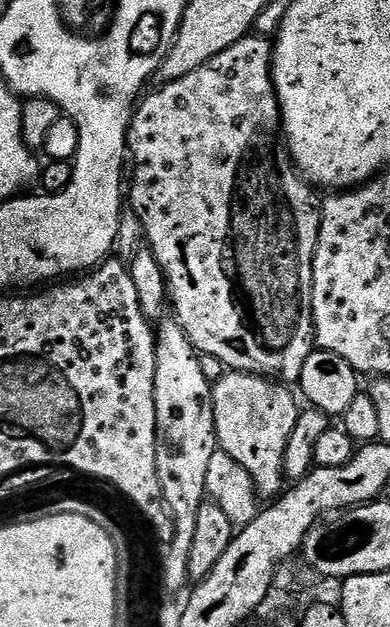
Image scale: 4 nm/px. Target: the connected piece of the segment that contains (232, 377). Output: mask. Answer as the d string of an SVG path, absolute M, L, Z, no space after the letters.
M228 370L214 384L211 393L215 402L215 438L218 446L248 471L255 492L263 501L274 500L285 487L285 449L301 410L300 404L295 404L291 391L290 386L274 379Z

